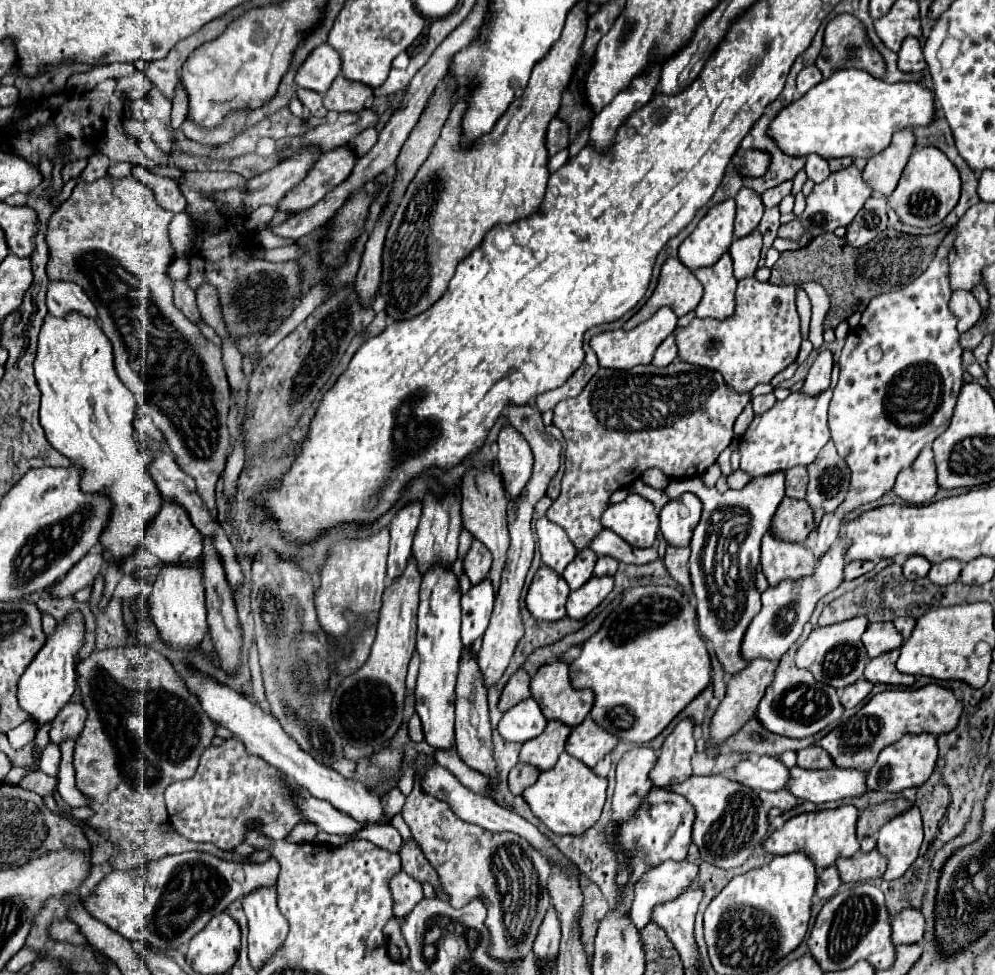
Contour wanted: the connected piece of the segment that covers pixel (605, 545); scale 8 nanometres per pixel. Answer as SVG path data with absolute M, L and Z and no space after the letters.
M603 528L591 542L589 548L597 554L597 556L613 556L619 562L625 564L647 564L651 560L657 558L657 548L633 548L629 546L623 538L619 538L615 532Z

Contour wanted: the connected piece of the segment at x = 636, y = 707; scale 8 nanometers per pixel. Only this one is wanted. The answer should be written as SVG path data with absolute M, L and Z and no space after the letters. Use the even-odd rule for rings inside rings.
M641 586L625 590L623 602L605 618L597 634L593 634L581 648L577 660L569 664L569 680L577 690L591 688L595 702L591 718L609 734L635 742L651 742L703 688L709 684L711 660L705 640L699 636L695 624L695 608L683 598L683 592L669 586Z

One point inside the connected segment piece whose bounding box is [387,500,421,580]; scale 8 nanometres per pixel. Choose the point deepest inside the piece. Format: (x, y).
(403, 526)

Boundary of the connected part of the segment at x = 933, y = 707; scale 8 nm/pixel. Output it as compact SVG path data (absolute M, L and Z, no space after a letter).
M927 684L923 688L895 688L895 690L885 690L875 696L855 714L851 716L845 724L839 724L833 728L825 738L821 738L817 744L825 748L835 766L841 768L859 768L859 770L869 770L875 762L879 752L897 742L905 732L929 732L929 734L945 734L953 730L959 724L961 718L961 700L955 698L953 690L943 688L939 684Z

